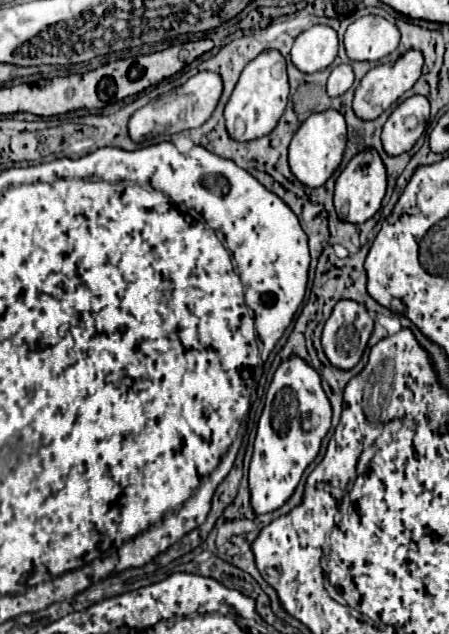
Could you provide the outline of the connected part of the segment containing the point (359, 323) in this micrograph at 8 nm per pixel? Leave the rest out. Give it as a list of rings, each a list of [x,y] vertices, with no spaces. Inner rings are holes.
[[[339,301],[323,329],[323,351],[333,367],[353,369],[367,347],[373,331],[373,319],[367,309],[355,301]]]

